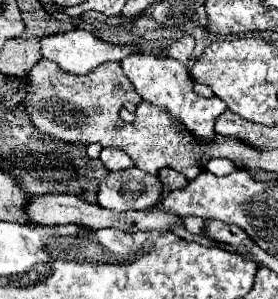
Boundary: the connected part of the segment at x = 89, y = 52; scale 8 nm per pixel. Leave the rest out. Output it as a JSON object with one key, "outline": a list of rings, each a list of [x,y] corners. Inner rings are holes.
{"outline":[[[86,30],[52,34],[42,38],[42,56],[70,74],[88,74],[108,60],[122,60],[136,52],[136,44],[110,44]]]}

